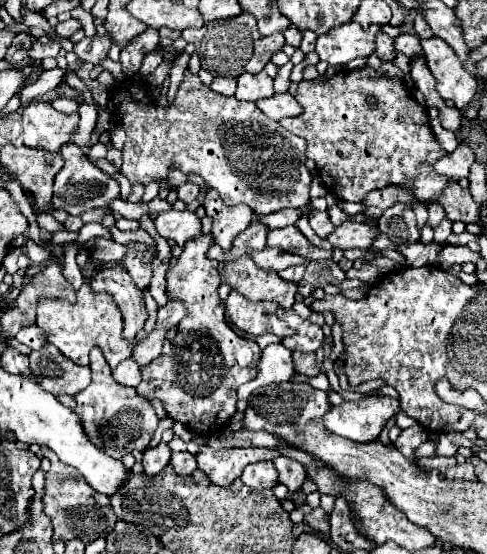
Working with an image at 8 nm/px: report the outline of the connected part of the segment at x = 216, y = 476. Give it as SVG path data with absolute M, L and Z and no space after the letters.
M225 448L219 452L199 452L197 468L217 486L231 486L247 464L259 460L273 460L279 452L275 448Z

